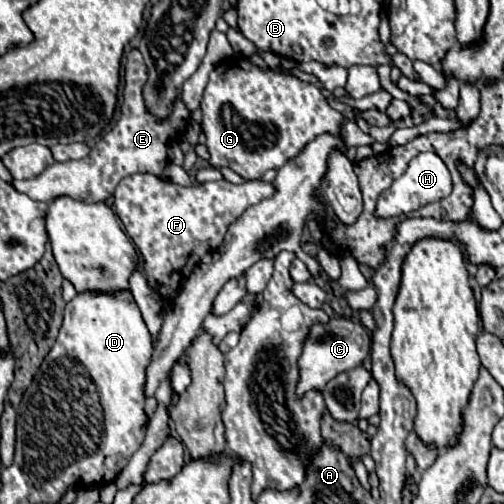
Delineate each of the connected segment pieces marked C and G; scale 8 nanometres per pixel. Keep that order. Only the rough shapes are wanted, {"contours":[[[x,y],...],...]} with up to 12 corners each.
{"contours":[[[350,318],[314,324],[298,358],[296,396],[322,392],[370,354]],[[244,56],[210,72],[208,164],[248,180],[342,114]]]}

